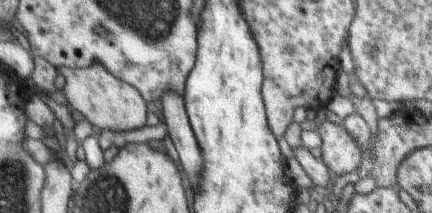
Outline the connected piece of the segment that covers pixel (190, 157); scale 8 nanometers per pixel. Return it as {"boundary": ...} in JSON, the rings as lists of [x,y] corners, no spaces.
{"boundary":[[[174,89],[166,91],[158,100],[157,105],[164,118],[164,124],[167,128],[167,134],[172,141],[172,146],[178,154],[178,160],[182,164],[184,172],[192,186],[194,174],[200,166],[200,152],[196,146],[196,140],[192,136],[187,114],[183,105],[183,96]]]}

